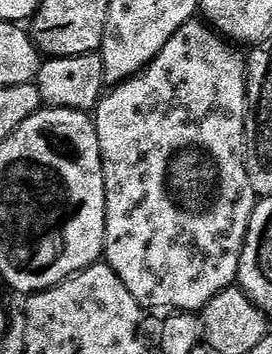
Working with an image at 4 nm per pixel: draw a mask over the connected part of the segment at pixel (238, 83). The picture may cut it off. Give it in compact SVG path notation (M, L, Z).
M202 22L185 24L161 50L158 57L150 61L136 76L113 85L114 88L99 99L92 112L94 129L98 135L100 154L102 155L102 173L106 191L106 246L105 263L124 282L128 294L136 298L143 309L170 308L174 312L197 313L206 307L206 303L216 294L231 287L238 279L238 263L244 246L248 222L254 213L256 197L252 182L248 178L248 164L242 161L242 135L248 132L248 109L246 107L246 77L248 60L237 52L233 43L227 42L213 28Z

